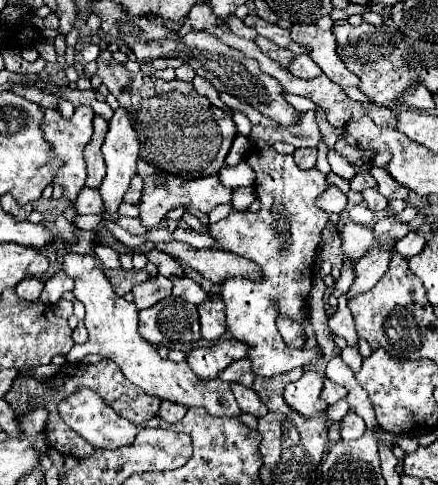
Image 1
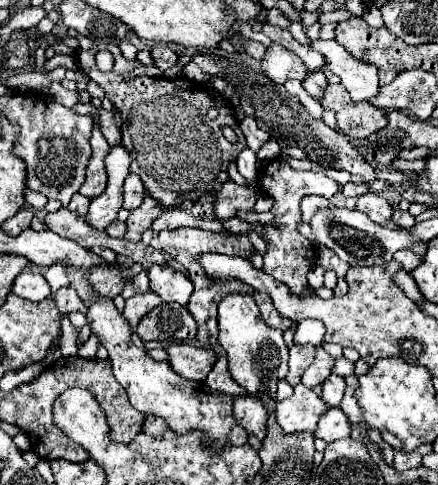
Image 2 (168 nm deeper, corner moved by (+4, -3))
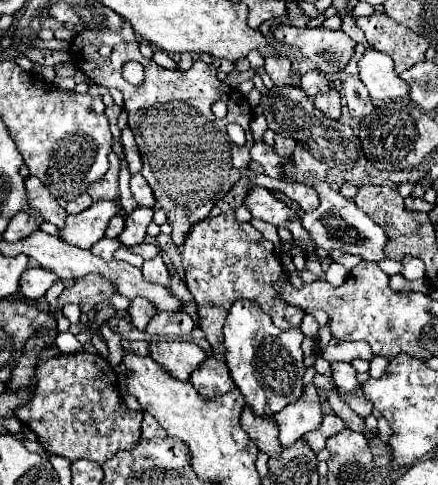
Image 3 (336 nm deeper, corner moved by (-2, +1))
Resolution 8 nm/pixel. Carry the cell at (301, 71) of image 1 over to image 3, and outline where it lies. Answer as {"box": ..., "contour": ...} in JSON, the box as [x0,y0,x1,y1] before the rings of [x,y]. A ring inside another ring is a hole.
{"box":[313,86,341,120],"contour":[[[333,86],[327,94],[315,96],[313,102],[315,102],[315,108],[321,110],[327,118],[333,118],[333,120],[341,118],[341,100],[339,100],[339,92]]]}

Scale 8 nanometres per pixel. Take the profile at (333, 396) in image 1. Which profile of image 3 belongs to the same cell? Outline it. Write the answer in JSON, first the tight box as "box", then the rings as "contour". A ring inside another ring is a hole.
{"box":[331,362,359,394],"contour":[[[335,362],[335,364],[331,364],[331,368],[333,368],[333,380],[341,392],[349,394],[359,388],[357,372],[349,362]]]}

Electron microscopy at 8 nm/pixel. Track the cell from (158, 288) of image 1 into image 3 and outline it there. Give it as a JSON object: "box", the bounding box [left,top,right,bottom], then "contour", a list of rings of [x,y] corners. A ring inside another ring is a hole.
{"box":[127,298,157,332],"contour":[[[135,298],[135,300],[129,304],[127,312],[129,312],[129,316],[131,316],[131,324],[133,324],[137,330],[143,332],[157,310],[155,310],[155,306],[153,306],[149,300],[145,300],[145,298]]]}

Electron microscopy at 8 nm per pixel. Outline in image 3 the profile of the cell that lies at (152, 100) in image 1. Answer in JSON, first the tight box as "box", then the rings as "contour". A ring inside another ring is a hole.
{"box":[69,22,253,246],"contour":[[[123,22],[119,30],[111,32],[79,32],[71,42],[69,54],[77,69],[89,80],[97,82],[99,86],[121,90],[125,110],[129,114],[129,128],[135,134],[143,160],[141,174],[149,182],[159,208],[167,212],[167,222],[173,228],[173,244],[181,246],[187,232],[191,232],[199,220],[209,216],[211,208],[229,194],[233,184],[249,166],[249,148],[253,144],[249,122],[253,120],[253,108],[237,88],[221,82],[217,78],[217,70],[203,60],[195,60],[187,72],[165,70],[157,66],[155,60],[145,60],[139,52],[137,36],[127,22]],[[103,44],[113,48],[111,58],[99,56],[97,50]],[[129,60],[135,60],[145,68],[145,80],[141,86],[133,86],[121,78],[121,66]],[[217,100],[227,104],[225,120],[217,120],[211,112],[211,106]],[[229,122],[237,122],[245,130],[245,148],[233,144],[227,136],[225,126]]]}

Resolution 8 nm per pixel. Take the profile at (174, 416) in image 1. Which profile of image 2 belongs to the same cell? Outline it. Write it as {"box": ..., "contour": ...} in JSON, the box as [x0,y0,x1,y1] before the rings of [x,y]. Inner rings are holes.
{"box":[143,416,169,436],"contour":[[[147,416],[147,420],[145,420],[145,424],[143,424],[143,432],[145,434],[151,434],[151,436],[161,436],[165,430],[167,430],[169,426],[165,424],[165,420],[161,420],[161,418],[157,418],[157,416]]]}

